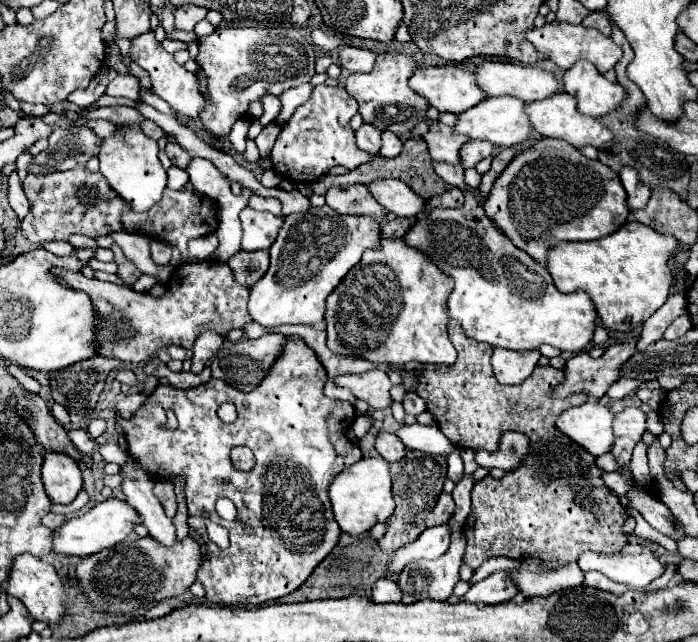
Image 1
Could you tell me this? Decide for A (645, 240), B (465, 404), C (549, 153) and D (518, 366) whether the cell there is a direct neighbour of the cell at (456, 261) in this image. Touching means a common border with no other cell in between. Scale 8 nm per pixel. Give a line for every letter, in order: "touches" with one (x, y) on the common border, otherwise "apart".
A: touches (572, 292)
B: touches (468, 335)
C: touches (508, 237)
D: touches (513, 349)

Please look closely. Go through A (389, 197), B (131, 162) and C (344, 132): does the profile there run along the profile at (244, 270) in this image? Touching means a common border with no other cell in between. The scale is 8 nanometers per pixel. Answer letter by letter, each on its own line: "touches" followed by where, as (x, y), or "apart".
A: apart
B: apart
C: apart

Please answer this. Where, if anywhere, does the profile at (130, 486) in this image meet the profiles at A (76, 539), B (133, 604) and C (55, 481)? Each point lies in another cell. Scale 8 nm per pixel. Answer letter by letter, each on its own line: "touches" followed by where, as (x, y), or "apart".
A: touches (134, 509)
B: touches (160, 542)
C: apart

